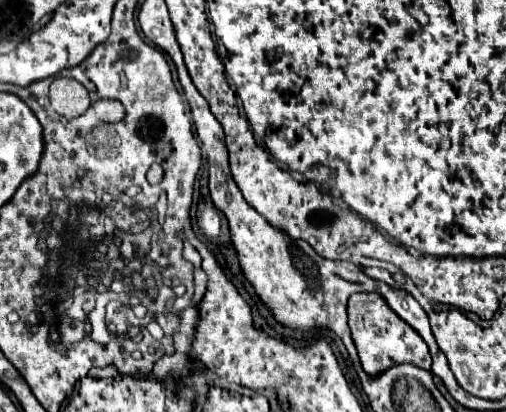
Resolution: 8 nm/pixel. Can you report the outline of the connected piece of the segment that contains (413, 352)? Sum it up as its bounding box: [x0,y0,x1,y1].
[347,293,431,375]

